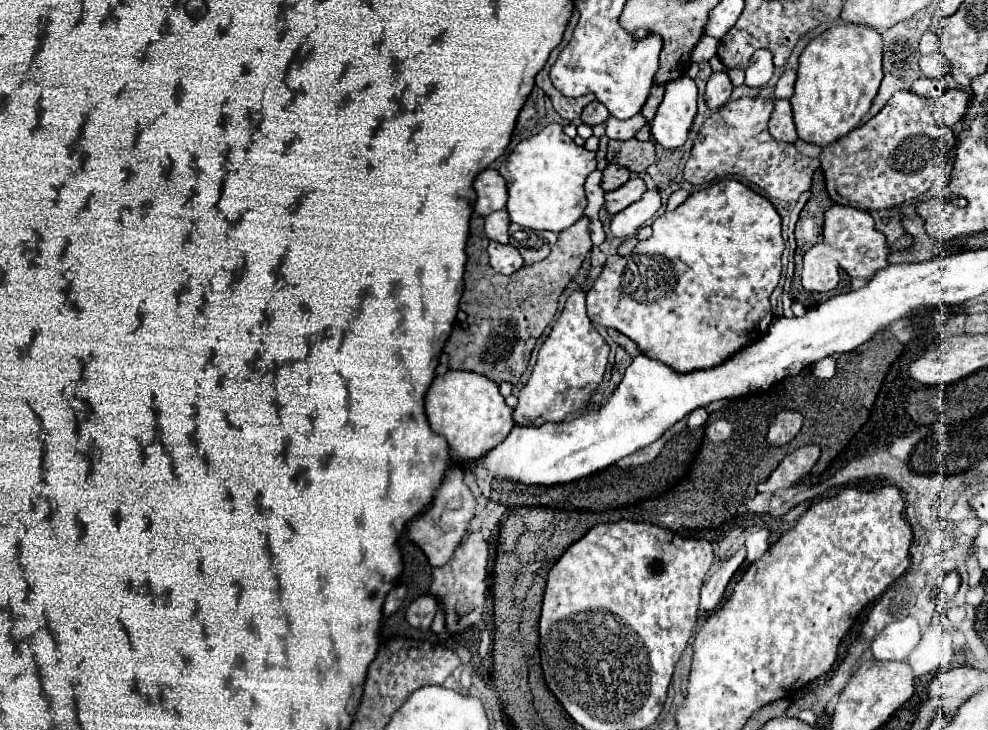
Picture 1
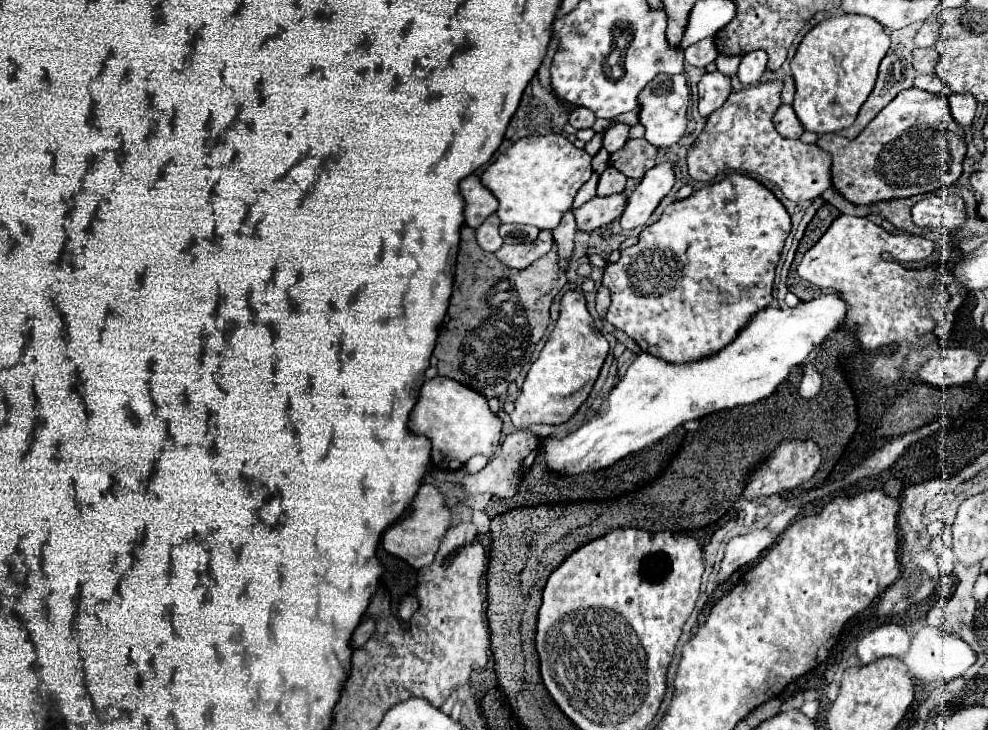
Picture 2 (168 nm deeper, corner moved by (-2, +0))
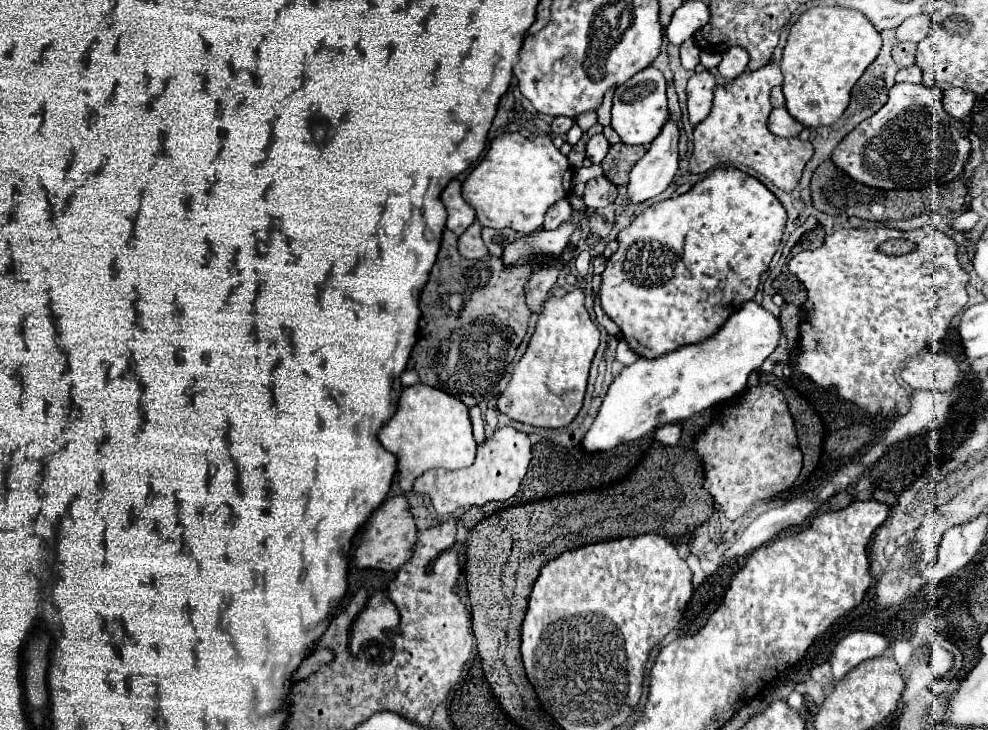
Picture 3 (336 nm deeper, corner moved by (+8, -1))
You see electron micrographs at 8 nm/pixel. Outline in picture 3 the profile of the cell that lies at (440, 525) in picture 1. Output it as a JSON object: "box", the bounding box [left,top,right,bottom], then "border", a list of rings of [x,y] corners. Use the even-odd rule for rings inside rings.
{"box":[353,497,417,571],"border":[[[405,497],[385,499],[363,525],[361,541],[353,555],[353,565],[359,569],[381,569],[381,571],[397,571],[409,557],[411,547],[417,541],[417,527],[409,513]]]}

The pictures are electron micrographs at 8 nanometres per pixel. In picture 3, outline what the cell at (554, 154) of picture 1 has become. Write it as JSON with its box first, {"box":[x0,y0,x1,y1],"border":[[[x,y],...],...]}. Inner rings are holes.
{"box":[463,133,573,235],"border":[[[503,133],[493,139],[483,161],[463,183],[463,199],[475,209],[483,227],[509,227],[521,235],[541,229],[547,209],[569,195],[573,171],[567,157],[551,143],[549,135],[525,139],[519,133]]]}

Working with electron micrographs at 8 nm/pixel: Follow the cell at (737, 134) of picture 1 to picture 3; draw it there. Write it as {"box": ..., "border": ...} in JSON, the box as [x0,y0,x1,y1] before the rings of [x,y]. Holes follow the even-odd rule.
{"box":[689,61,813,191],"border":[[[769,61],[769,65],[757,71],[743,71],[737,79],[717,87],[709,117],[695,127],[695,147],[689,159],[689,171],[707,173],[721,163],[741,163],[765,175],[783,191],[795,189],[807,161],[813,157],[813,145],[809,141],[801,141],[799,137],[777,137],[767,129],[767,119],[773,109],[769,103],[769,91],[781,83],[783,75],[779,63]]]}

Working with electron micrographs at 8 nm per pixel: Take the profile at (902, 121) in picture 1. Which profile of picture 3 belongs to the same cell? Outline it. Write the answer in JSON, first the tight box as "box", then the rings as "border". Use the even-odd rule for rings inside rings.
{"box":[833,83,971,189],"border":[[[895,83],[889,91],[889,101],[869,119],[859,123],[833,151],[833,163],[855,181],[877,189],[923,189],[929,185],[943,185],[957,179],[965,163],[969,161],[971,141],[963,129],[963,123],[949,117],[941,103],[941,89],[925,83],[909,85]]]}

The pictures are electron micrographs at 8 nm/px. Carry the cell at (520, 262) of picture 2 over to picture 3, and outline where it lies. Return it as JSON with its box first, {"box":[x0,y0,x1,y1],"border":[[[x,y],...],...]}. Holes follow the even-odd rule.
{"box":[503,211,589,265],"border":[[[573,211],[571,221],[563,223],[555,231],[535,231],[529,235],[523,235],[519,241],[511,243],[503,251],[503,263],[505,265],[515,265],[515,263],[527,263],[535,255],[547,253],[547,255],[557,255],[559,251],[565,249],[565,245],[571,239],[571,233],[577,225],[587,221],[589,211]]]}

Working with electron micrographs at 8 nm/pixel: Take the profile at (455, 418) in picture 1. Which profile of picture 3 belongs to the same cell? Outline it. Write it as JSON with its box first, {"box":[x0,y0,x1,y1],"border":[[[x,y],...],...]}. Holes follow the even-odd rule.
{"box":[379,383,477,493],"border":[[[415,383],[401,391],[397,411],[379,431],[381,445],[397,457],[399,487],[407,493],[413,481],[429,469],[463,469],[475,459],[477,443],[471,433],[469,409],[455,397],[433,389],[429,385]]]}

